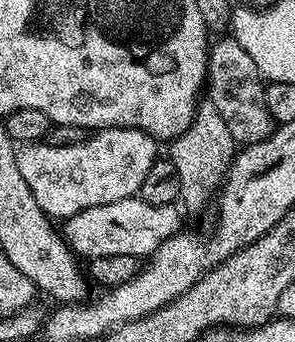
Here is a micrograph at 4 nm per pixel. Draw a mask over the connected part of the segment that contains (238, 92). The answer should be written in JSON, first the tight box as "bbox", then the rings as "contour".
{"bbox":[207,35,275,146],"contour":[[[221,35],[218,41],[214,40],[209,46],[209,71],[207,74],[207,101],[219,111],[223,123],[227,123],[227,131],[231,131],[234,142],[238,146],[254,145],[273,134],[275,122],[271,111],[267,111],[265,98],[266,82],[263,80],[259,67],[255,67],[255,59],[243,51],[243,47],[231,35]]]}

